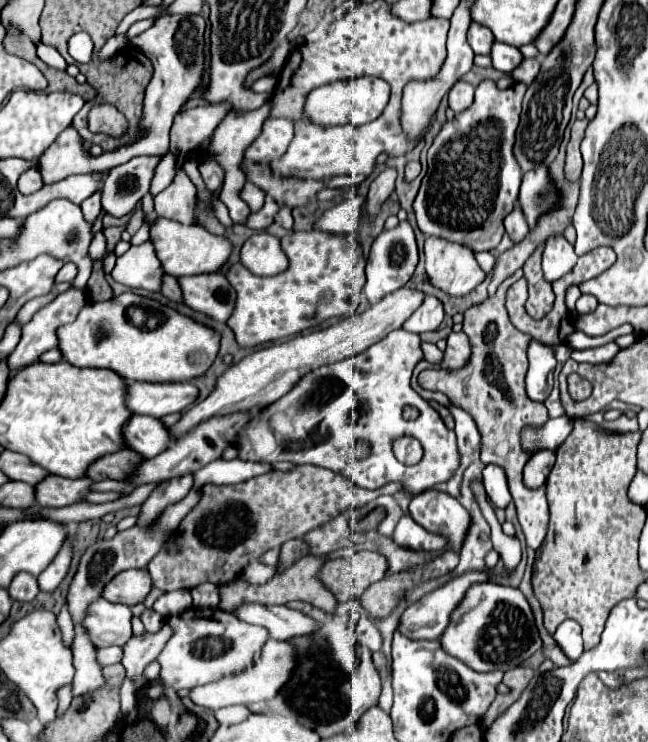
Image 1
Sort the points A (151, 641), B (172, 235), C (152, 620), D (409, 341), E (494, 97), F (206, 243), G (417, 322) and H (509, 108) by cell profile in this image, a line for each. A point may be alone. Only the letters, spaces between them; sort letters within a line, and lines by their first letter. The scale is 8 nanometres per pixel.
A
B F
C
D
E H
G

